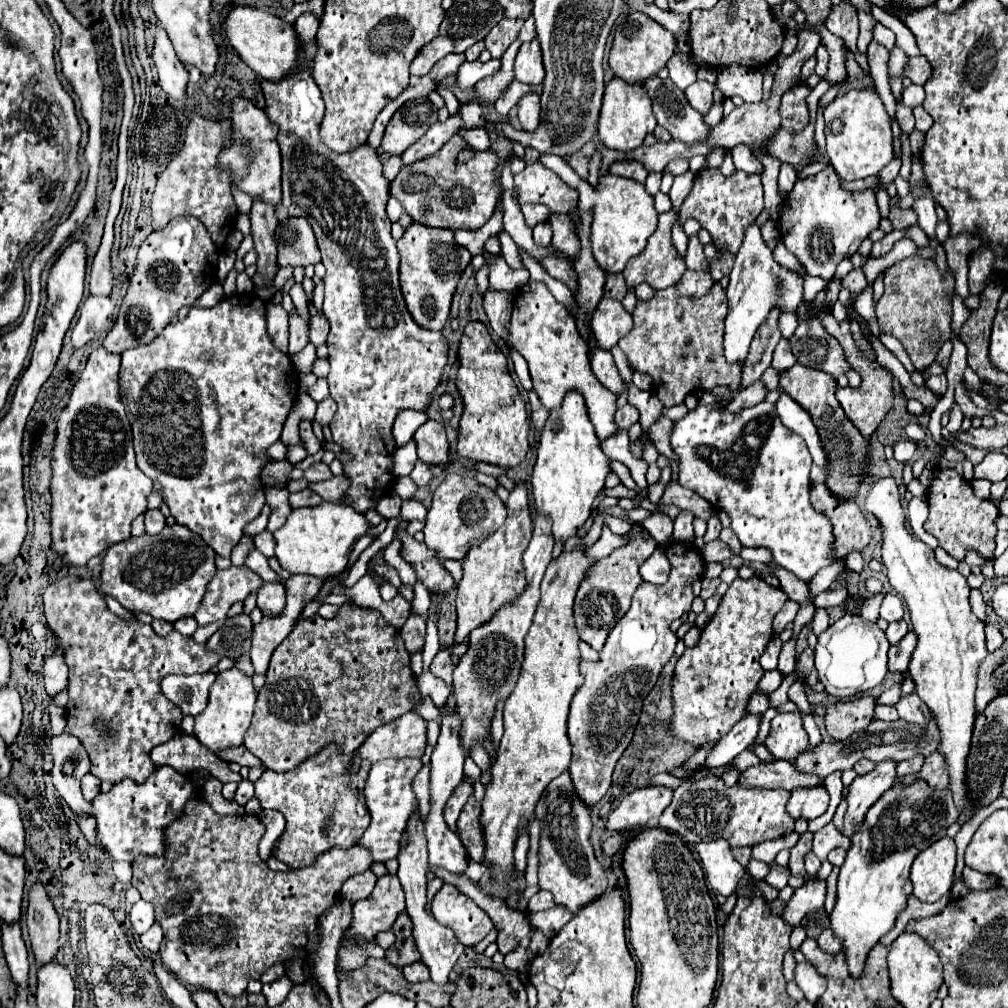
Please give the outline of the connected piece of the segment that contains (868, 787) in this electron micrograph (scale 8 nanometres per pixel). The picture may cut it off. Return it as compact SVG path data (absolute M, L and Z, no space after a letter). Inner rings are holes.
M888 758L884 762L880 762L872 772L864 774L864 776L856 776L856 780L850 784L850 792L848 792L848 812L846 812L846 832L844 836L852 836L854 834L854 826L856 822L862 822L866 812L870 810L870 806L878 800L878 796L882 796L896 778L896 760Z

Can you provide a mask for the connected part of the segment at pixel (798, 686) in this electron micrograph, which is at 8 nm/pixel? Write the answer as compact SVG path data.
M796 680L788 690L788 700L796 702L800 712L810 712L810 702L806 698L806 680Z

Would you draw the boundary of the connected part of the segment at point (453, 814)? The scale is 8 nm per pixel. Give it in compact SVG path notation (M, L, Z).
M462 782L462 784L454 790L454 794L450 796L450 800L448 800L448 804L446 804L444 816L446 816L446 822L448 822L448 826L450 826L452 830L456 830L456 820L458 820L464 804L468 802L468 798L470 798L472 794L474 794L474 786L472 786L470 782Z

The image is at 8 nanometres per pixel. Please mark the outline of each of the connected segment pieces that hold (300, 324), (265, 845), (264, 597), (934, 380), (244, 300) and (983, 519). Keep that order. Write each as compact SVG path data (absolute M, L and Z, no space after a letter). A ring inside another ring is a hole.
M294 314L290 316L290 354L298 354L308 344L308 328L306 322Z
M264 810L262 822L266 824L266 836L262 838L260 854L262 854L264 860L268 860L268 850L272 848L276 838L282 834L282 830L286 826L286 818L284 818L284 814L280 810Z
M272 580L272 582L264 582L258 590L258 608L264 612L264 614L270 614L270 616L276 616L278 612L282 612L282 608L286 606L286 590L284 590L284 584L278 582L278 580Z
M938 374L938 376L930 376L926 380L926 388L930 388L938 396L943 396L948 389L948 382L944 374Z
M234 294L232 298L222 298L214 308L196 308L192 306L188 316L176 324L168 324L164 328L164 332L160 336L156 336L150 344L138 346L134 350L126 350L122 352L122 366L120 366L120 394L122 394L122 402L126 408L126 414L130 418L132 424L132 432L134 432L134 448L136 448L136 458L138 458L138 468L142 468L142 472L146 476L150 476L152 480L158 480L164 488L164 500L170 506L172 516L176 518L178 524L184 524L186 528L198 532L214 550L216 554L220 554L222 558L230 558L232 548L240 542L240 538L244 536L244 528L248 522L252 522L264 502L264 484L260 480L262 468L272 462L272 458L268 456L268 446L272 446L274 442L280 440L282 436L282 428L284 422L290 414L290 408L298 396L298 374L292 366L292 360L284 354L280 354L272 340L268 338L266 332L266 306L264 302L256 296L256 294Z
M940 468L934 472L934 482L928 490L928 504L930 504L930 516L924 522L924 528L938 538L940 546L950 556L962 560L968 548L978 550L986 558L994 556L996 548L994 518L998 516L998 508L990 500L976 498L970 482L964 480L954 468Z

